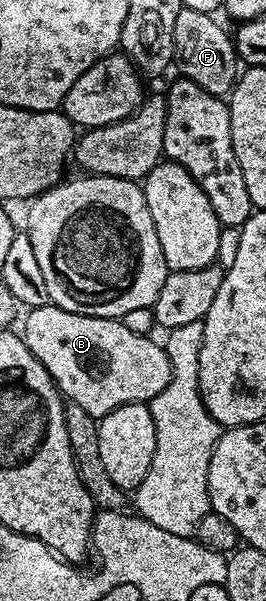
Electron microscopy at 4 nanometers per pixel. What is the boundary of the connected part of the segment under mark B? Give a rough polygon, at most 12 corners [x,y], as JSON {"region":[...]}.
{"region":[[54,305],[21,338],[64,400],[102,417],[169,385],[167,348]]}

